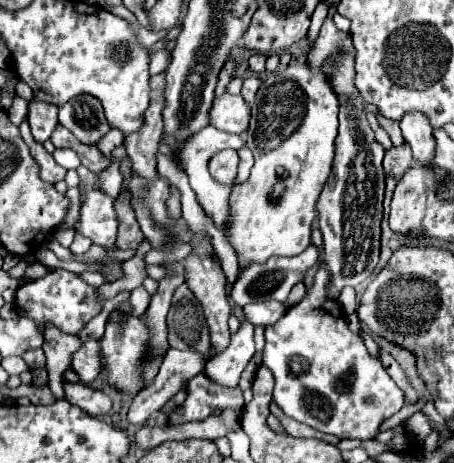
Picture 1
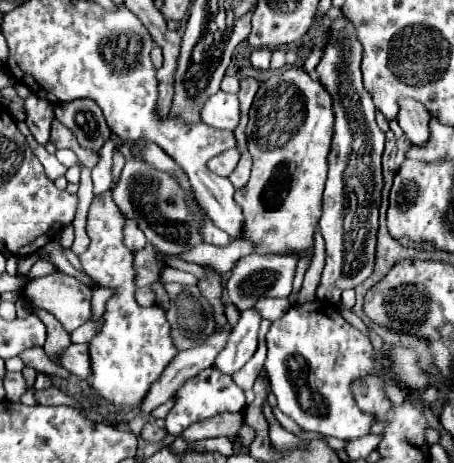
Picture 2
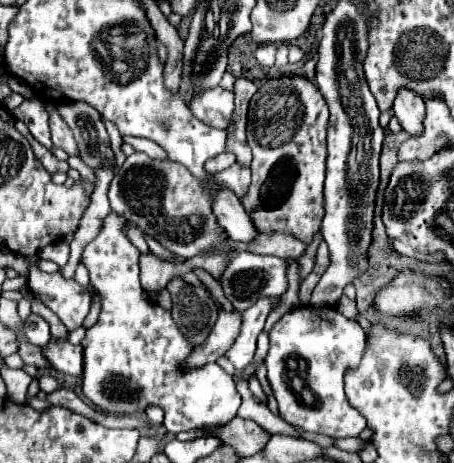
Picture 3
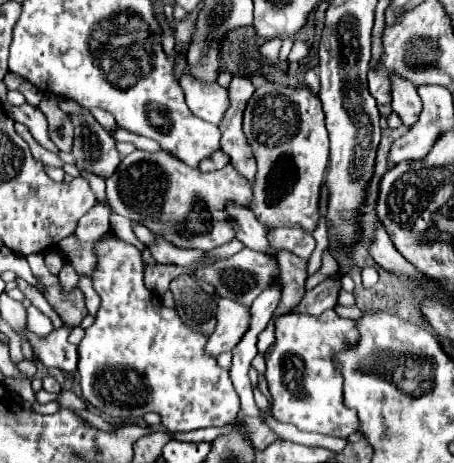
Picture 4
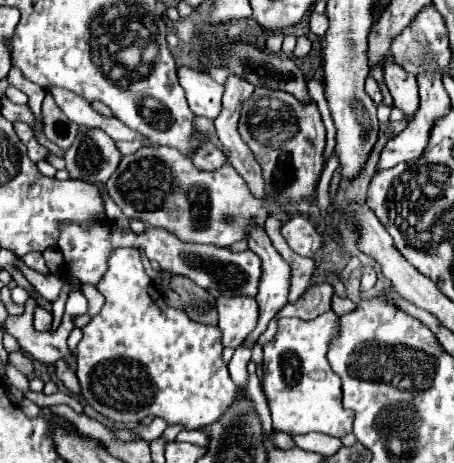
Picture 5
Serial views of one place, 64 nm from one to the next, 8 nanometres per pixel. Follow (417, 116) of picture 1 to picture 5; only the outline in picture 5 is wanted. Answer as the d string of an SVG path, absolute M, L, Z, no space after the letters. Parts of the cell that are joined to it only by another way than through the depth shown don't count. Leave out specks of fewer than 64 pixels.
M392 58L384 62L384 80L394 98L394 106L404 112L404 116L414 116L418 112L418 84L416 78L404 72Z

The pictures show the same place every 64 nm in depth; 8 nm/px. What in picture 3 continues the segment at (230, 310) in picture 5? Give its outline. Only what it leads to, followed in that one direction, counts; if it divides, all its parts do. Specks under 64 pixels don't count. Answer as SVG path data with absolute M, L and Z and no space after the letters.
M220 310L220 316L212 328L212 332L208 334L206 342L196 346L188 360L184 360L182 370L190 370L190 368L202 368L204 364L212 364L216 362L234 342L234 338L240 332L240 312L224 312Z

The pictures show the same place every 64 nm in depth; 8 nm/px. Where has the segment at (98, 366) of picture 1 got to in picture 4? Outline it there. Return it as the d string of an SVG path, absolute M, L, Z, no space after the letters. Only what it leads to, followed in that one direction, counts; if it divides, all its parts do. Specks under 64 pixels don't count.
M66 325L53 330L48 338L38 338L38 336L26 332L26 336L34 348L34 354L46 368L58 368L68 374L74 374L78 368L78 348L68 342L69 334L70 327Z

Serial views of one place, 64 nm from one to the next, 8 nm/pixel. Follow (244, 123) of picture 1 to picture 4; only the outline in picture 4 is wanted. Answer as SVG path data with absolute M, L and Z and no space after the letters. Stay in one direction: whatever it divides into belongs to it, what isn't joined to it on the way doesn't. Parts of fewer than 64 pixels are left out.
M186 72L180 78L180 86L186 94L186 104L192 110L192 114L218 126L230 104L228 90L218 84L198 82L196 78L188 76Z

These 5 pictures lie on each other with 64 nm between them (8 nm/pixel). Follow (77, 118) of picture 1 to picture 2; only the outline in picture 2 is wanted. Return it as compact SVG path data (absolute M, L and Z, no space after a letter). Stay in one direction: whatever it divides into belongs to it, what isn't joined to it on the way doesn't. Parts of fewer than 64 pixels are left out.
M72 100L60 106L54 106L56 118L74 132L80 146L100 150L106 138L112 134L108 128L100 106L96 106L94 100Z

